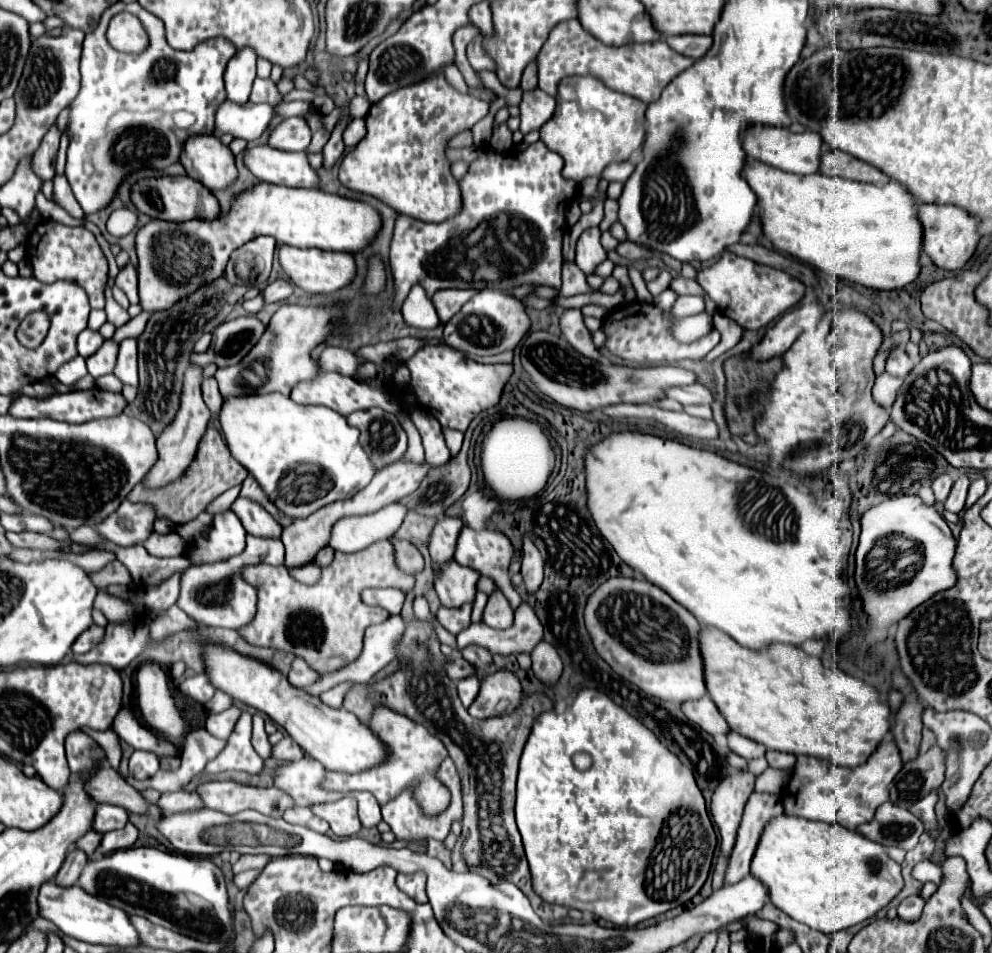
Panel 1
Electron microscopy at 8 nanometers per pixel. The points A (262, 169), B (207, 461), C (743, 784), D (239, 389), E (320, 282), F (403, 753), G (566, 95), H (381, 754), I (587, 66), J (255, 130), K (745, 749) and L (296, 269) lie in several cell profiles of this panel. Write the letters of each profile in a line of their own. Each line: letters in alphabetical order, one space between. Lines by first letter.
A
B
C
D
E L
F
G
H
I
J
K

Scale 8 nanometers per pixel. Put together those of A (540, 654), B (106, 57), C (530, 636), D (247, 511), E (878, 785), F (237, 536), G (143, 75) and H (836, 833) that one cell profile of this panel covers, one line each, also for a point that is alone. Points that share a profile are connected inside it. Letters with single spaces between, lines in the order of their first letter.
A
B G
C
D
E
F
H

